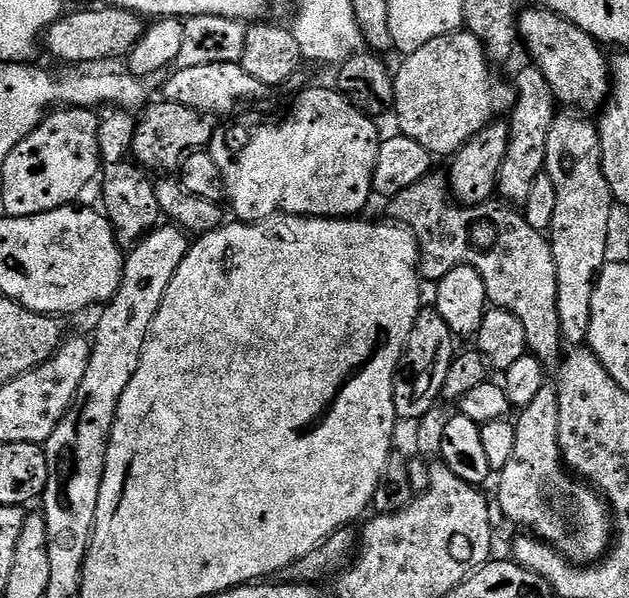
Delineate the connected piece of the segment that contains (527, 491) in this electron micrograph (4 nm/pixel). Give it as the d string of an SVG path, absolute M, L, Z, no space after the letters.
M547 382L534 395L533 402L521 408L519 420L514 421L517 439L513 445L513 458L505 470L498 473L499 508L507 520L520 524L520 529L538 536L548 546L561 553L566 560L580 566L591 566L607 555L613 544L613 516L609 505L590 484L569 474L559 449L559 403L554 383Z

